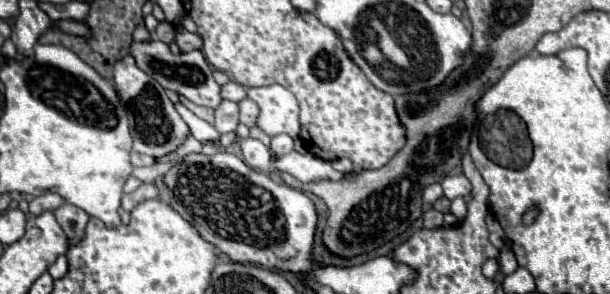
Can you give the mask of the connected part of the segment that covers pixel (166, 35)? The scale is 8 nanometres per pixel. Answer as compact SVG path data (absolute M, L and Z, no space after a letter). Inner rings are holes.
M167 20L159 22L159 26L157 26L157 30L155 30L155 38L171 44L173 38L175 38L175 26L173 26L171 22L167 22Z

